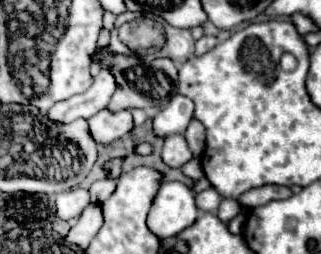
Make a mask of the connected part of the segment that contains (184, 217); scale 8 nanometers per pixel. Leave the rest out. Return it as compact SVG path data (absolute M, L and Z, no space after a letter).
M162 182L148 214L148 228L158 238L170 238L194 224L196 218L194 192L182 182Z

